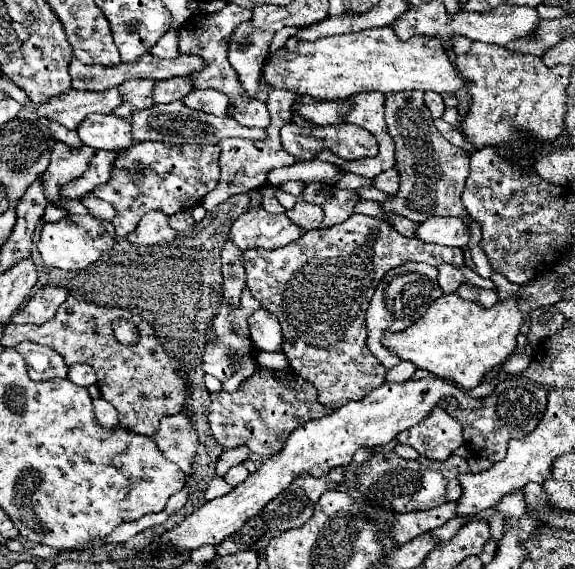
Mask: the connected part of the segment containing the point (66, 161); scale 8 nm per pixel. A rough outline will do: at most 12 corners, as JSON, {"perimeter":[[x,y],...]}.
{"perimeter":[[52,149],[44,197],[68,213],[86,215],[80,201],[64,205],[58,189],[88,169],[94,149]]}

